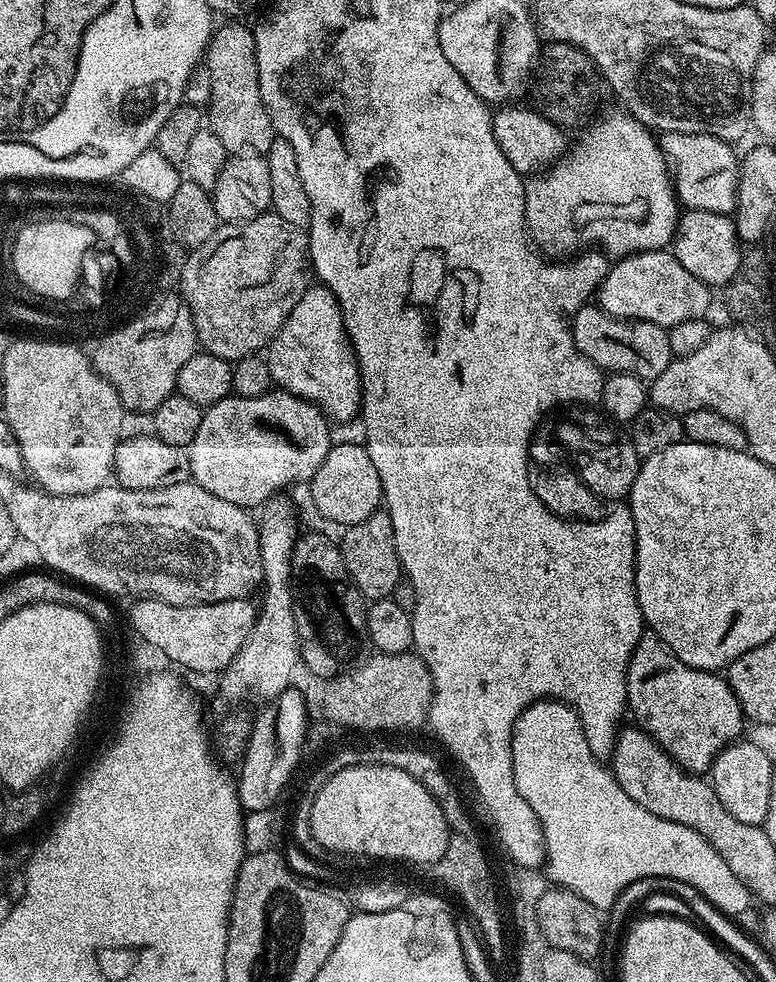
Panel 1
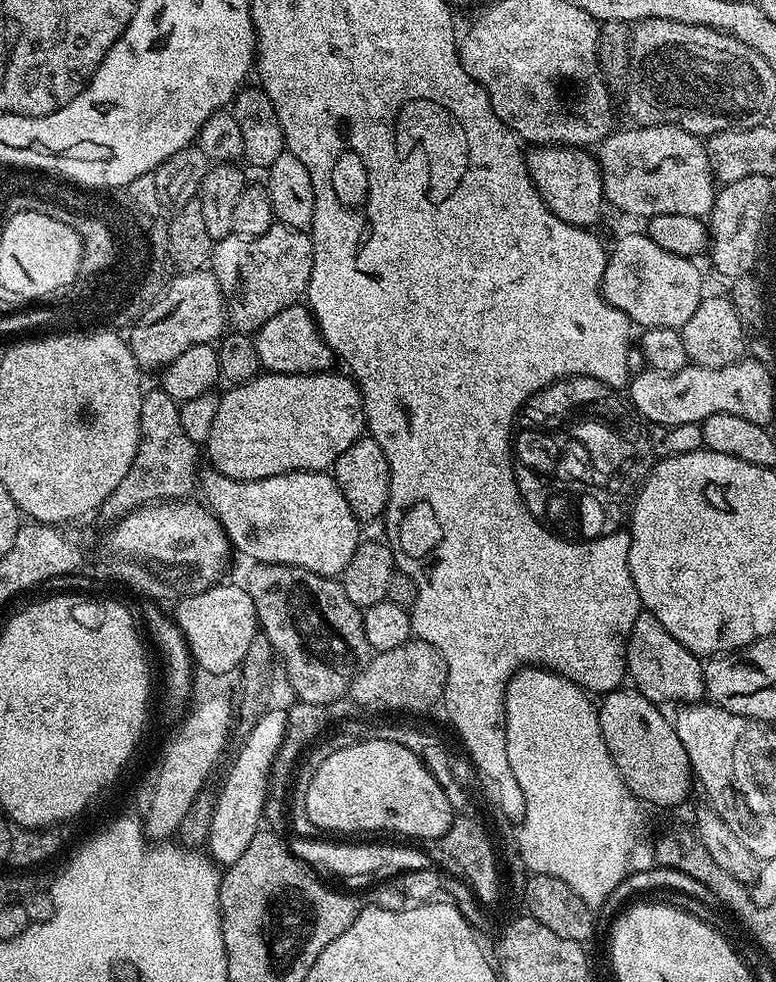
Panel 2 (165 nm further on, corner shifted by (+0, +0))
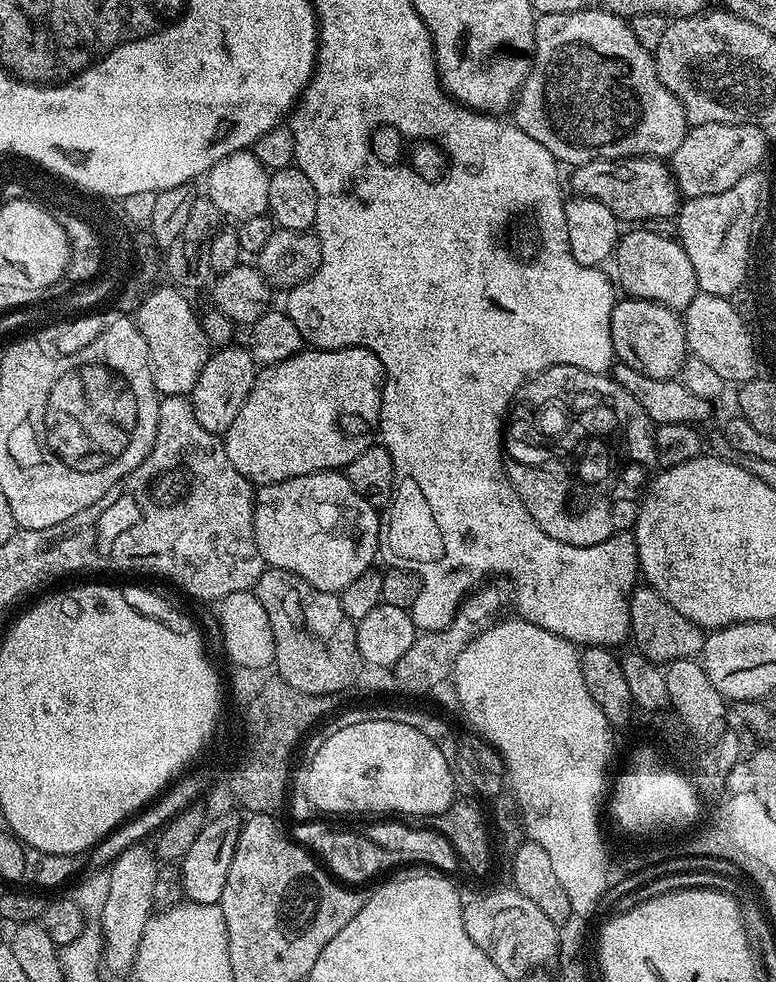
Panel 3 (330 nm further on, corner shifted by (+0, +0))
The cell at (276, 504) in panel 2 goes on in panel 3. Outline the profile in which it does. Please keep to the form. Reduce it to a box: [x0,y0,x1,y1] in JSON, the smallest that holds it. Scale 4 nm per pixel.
[254,470,382,594]

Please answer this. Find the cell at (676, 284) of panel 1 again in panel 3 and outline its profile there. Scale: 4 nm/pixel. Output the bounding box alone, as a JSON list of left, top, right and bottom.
[614,226,697,310]

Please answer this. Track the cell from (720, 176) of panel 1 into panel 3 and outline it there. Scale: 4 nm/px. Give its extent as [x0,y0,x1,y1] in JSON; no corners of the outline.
[571,156,682,222]

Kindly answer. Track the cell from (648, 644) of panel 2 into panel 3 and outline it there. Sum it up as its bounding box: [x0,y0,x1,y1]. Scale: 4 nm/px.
[628,586,705,666]

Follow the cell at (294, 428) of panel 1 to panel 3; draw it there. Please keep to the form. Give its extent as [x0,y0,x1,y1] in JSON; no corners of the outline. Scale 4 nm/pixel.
[222,347,384,486]

